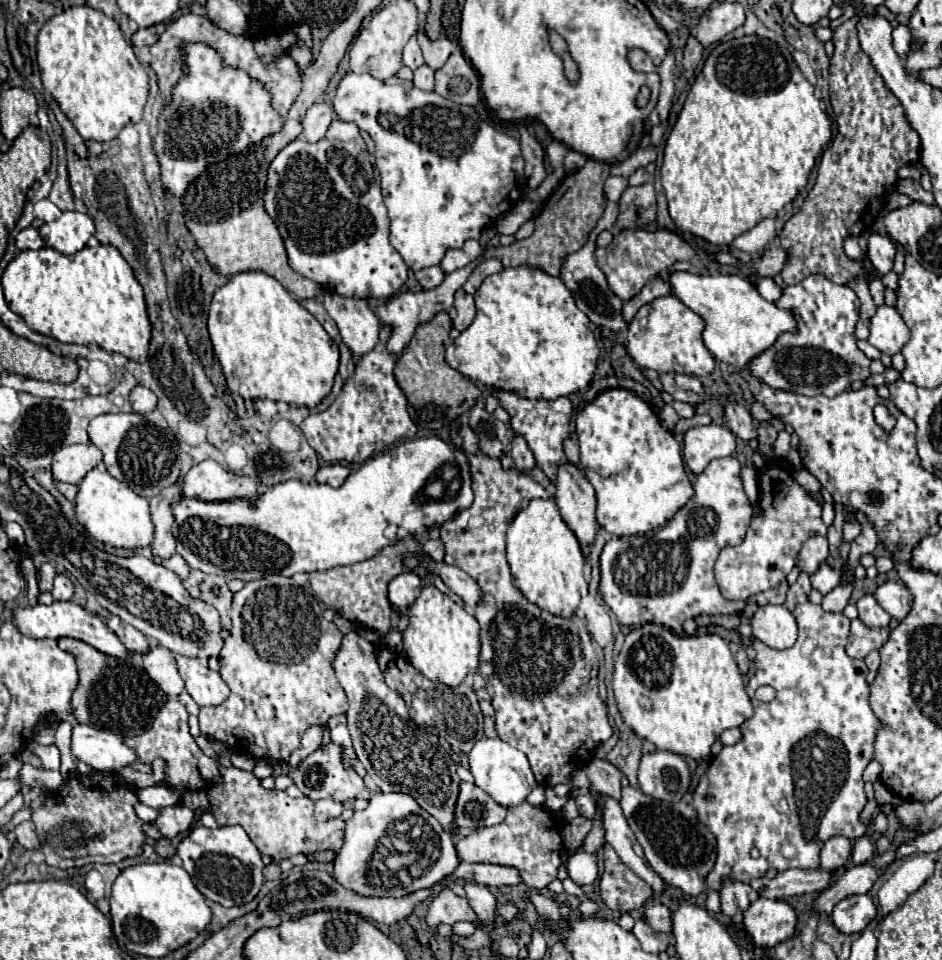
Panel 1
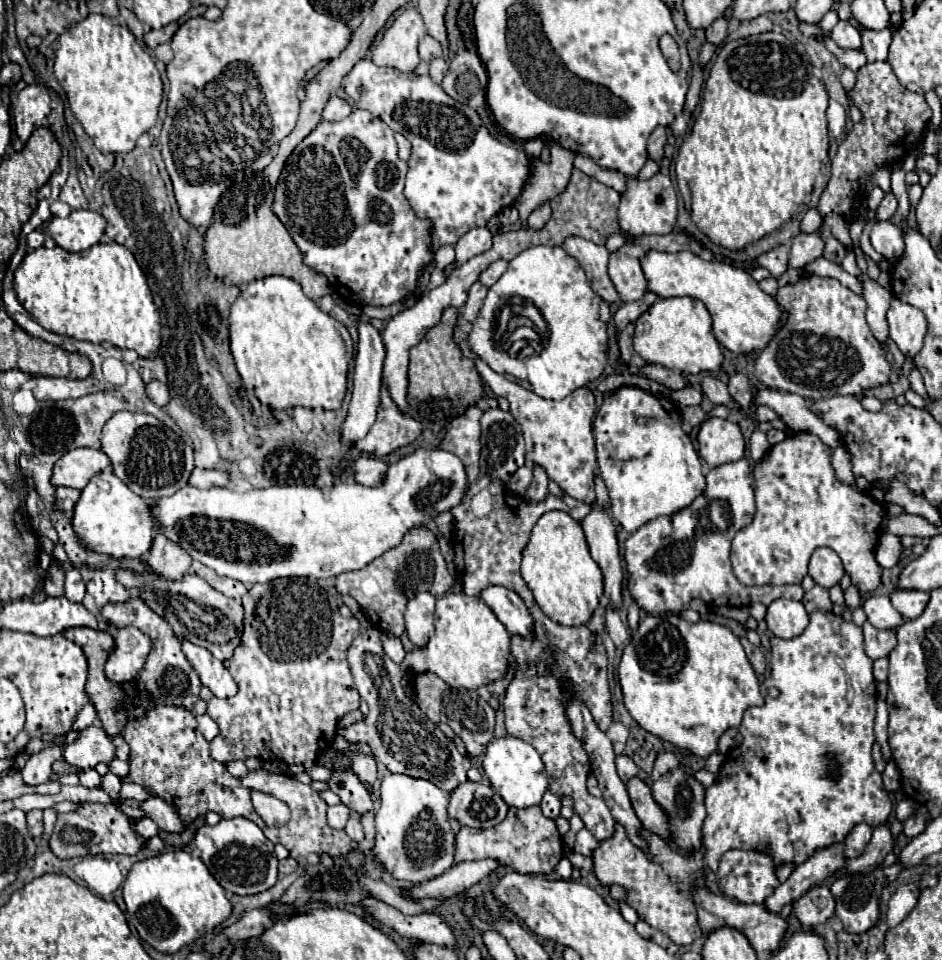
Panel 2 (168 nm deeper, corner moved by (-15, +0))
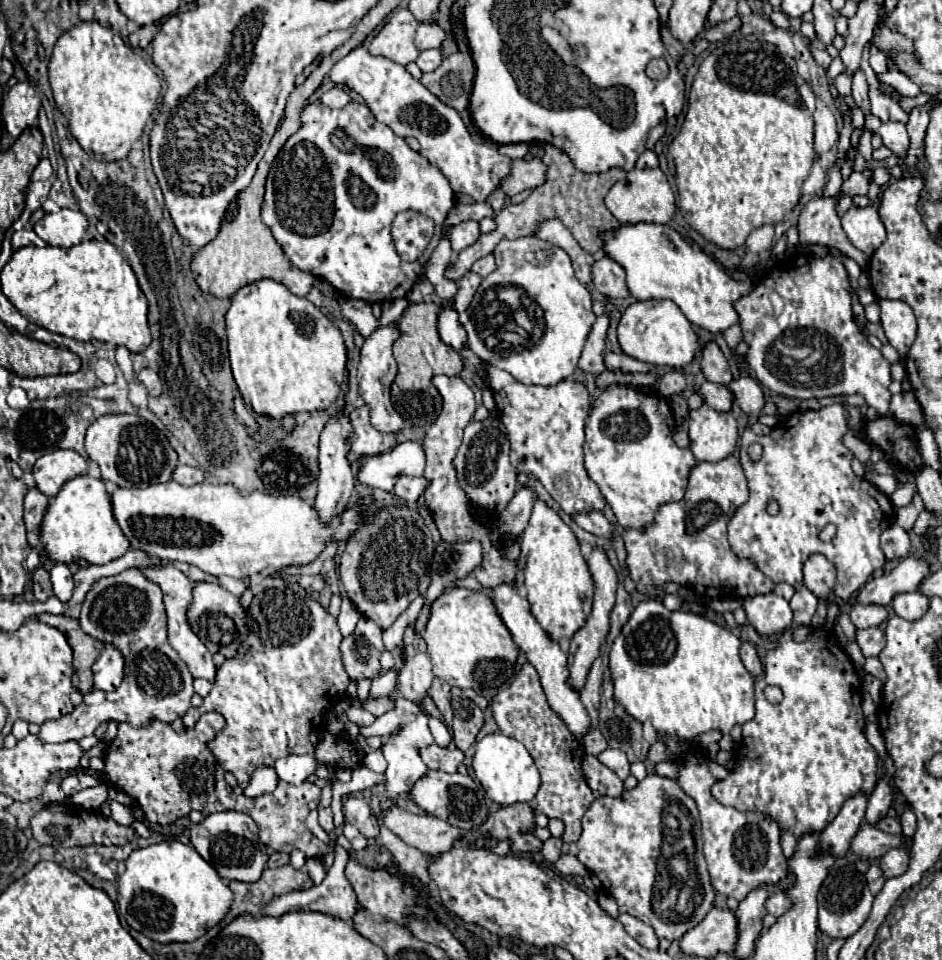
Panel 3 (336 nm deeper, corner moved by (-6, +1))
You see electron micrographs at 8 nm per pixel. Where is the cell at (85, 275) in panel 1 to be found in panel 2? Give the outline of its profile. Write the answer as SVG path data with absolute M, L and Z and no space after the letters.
M116 242L94 244L92 248L76 254L66 252L58 246L54 250L36 248L28 252L22 264L18 266L14 278L14 290L20 304L38 320L40 326L44 326L50 332L94 344L112 342L122 350L124 348L136 350L144 358L154 356L160 348L160 314L154 306L152 292L146 284L146 276L138 266L138 262L134 260L132 252Z

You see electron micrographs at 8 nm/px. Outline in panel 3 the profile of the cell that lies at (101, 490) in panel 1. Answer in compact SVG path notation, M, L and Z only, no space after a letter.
M79 475L63 483L57 497L49 501L39 525L39 539L47 557L65 565L73 565L79 559L95 565L105 565L125 555L125 551L129 549L123 531L119 531L119 525L111 515L111 497L105 483L87 475Z

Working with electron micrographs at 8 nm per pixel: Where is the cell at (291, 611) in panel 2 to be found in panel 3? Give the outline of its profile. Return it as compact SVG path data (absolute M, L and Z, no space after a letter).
M265 577L243 593L241 605L247 611L247 639L239 653L225 659L217 669L215 685L203 699L203 705L191 707L183 717L183 723L185 727L193 727L207 711L215 711L225 717L227 727L211 741L211 751L223 769L237 777L239 787L245 789L257 767L273 767L279 757L311 755L315 751L315 743L325 731L325 713L333 703L341 701L351 679L341 663L339 645L343 637L335 617L331 617L317 599L305 595L297 583L287 583L283 577Z

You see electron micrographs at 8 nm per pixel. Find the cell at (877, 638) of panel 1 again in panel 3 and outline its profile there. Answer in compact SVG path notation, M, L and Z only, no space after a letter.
M869 627L857 631L857 645L865 657L875 657L885 647L885 631L881 627Z

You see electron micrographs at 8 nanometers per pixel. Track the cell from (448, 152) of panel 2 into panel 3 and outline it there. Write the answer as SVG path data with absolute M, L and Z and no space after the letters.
M359 45L333 65L329 77L333 83L357 91L367 101L373 115L381 123L387 123L397 135L415 137L421 143L421 155L447 175L455 193L467 193L475 197L475 201L485 201L487 195L499 187L501 179L507 177L507 171L511 171L511 159L501 155L497 145L475 143L459 113L435 99L421 81L413 79L405 67L395 61L387 57L373 57L363 45Z

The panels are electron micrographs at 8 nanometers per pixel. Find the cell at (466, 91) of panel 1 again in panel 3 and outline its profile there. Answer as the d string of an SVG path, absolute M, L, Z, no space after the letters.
M453 53L445 57L443 63L433 73L423 73L421 83L445 105L453 107L455 111L463 111L469 105L473 77L475 65L471 55Z

